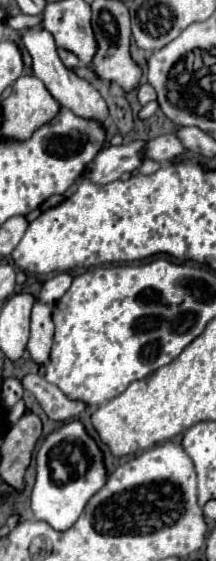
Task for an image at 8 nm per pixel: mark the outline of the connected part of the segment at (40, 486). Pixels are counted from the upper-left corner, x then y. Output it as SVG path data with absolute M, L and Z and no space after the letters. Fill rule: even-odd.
M65 422L59 430L45 438L37 452L37 480L31 494L31 510L37 520L43 520L53 530L63 532L77 522L85 504L99 488L103 488L105 480L107 472L97 444L87 436L81 422Z

